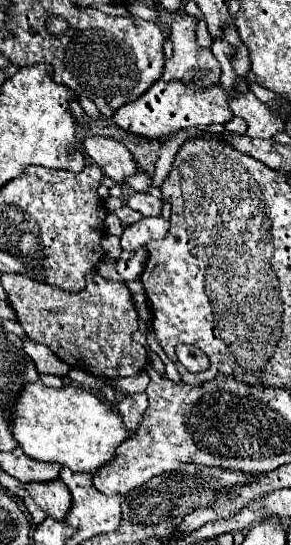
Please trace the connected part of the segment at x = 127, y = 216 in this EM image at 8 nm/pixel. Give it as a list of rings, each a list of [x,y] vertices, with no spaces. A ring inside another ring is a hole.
[[[122,206],[122,208],[118,208],[118,210],[114,210],[114,214],[120,218],[120,222],[122,222],[122,226],[130,226],[130,224],[134,224],[134,222],[140,222],[142,220],[142,214],[140,212],[136,212],[136,210],[132,210],[130,206]]]

